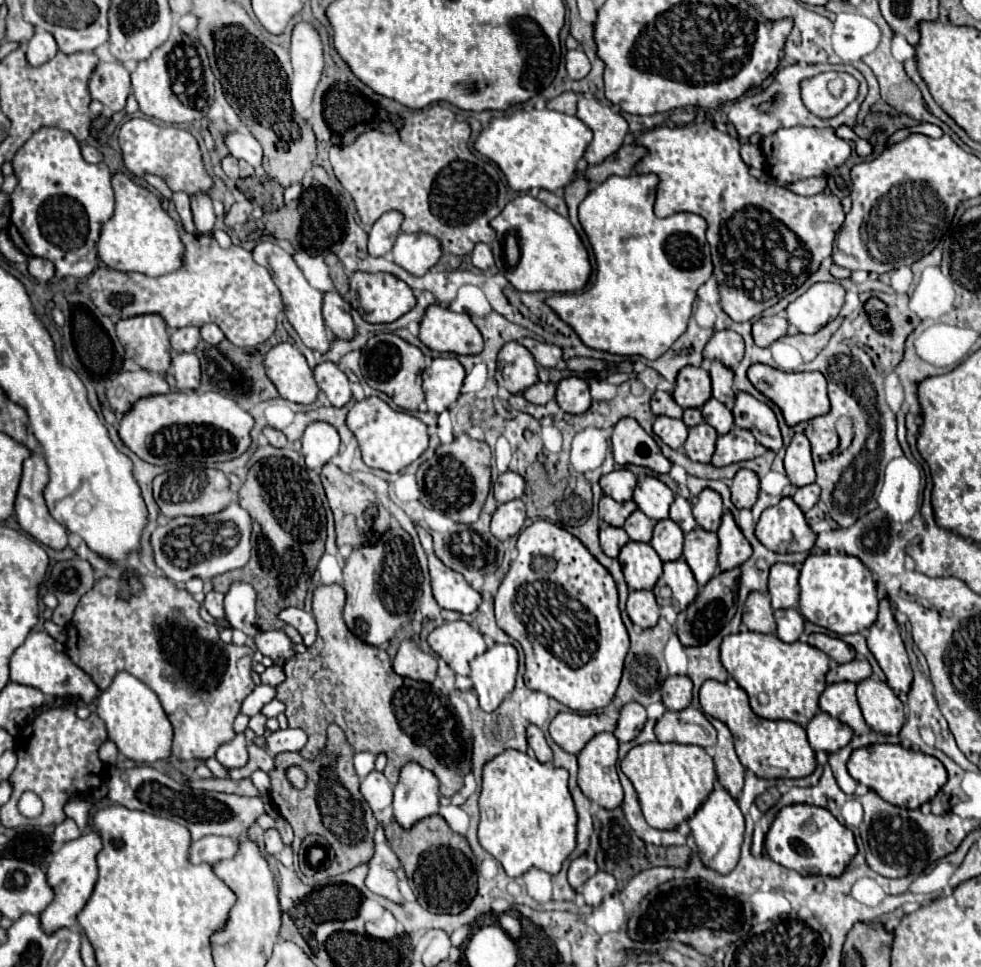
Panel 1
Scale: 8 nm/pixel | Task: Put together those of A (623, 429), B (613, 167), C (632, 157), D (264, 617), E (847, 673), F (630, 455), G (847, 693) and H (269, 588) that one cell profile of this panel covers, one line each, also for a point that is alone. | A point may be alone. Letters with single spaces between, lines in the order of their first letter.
A F
B C
D H
E
G

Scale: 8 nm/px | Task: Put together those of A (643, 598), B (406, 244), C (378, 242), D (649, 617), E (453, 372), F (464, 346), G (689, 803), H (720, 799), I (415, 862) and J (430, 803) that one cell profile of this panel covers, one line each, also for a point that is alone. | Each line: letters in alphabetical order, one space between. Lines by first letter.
A D
B
C
E
F
G
H
I
J

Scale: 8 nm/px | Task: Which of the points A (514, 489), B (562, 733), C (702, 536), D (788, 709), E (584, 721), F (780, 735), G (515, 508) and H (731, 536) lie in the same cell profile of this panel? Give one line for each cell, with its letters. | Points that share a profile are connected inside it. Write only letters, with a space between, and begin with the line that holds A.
A
B E
C
D
F
G
H

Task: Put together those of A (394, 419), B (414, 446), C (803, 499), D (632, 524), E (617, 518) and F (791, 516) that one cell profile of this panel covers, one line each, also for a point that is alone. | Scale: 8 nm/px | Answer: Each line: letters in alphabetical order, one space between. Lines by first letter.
A B
C
D
E
F

